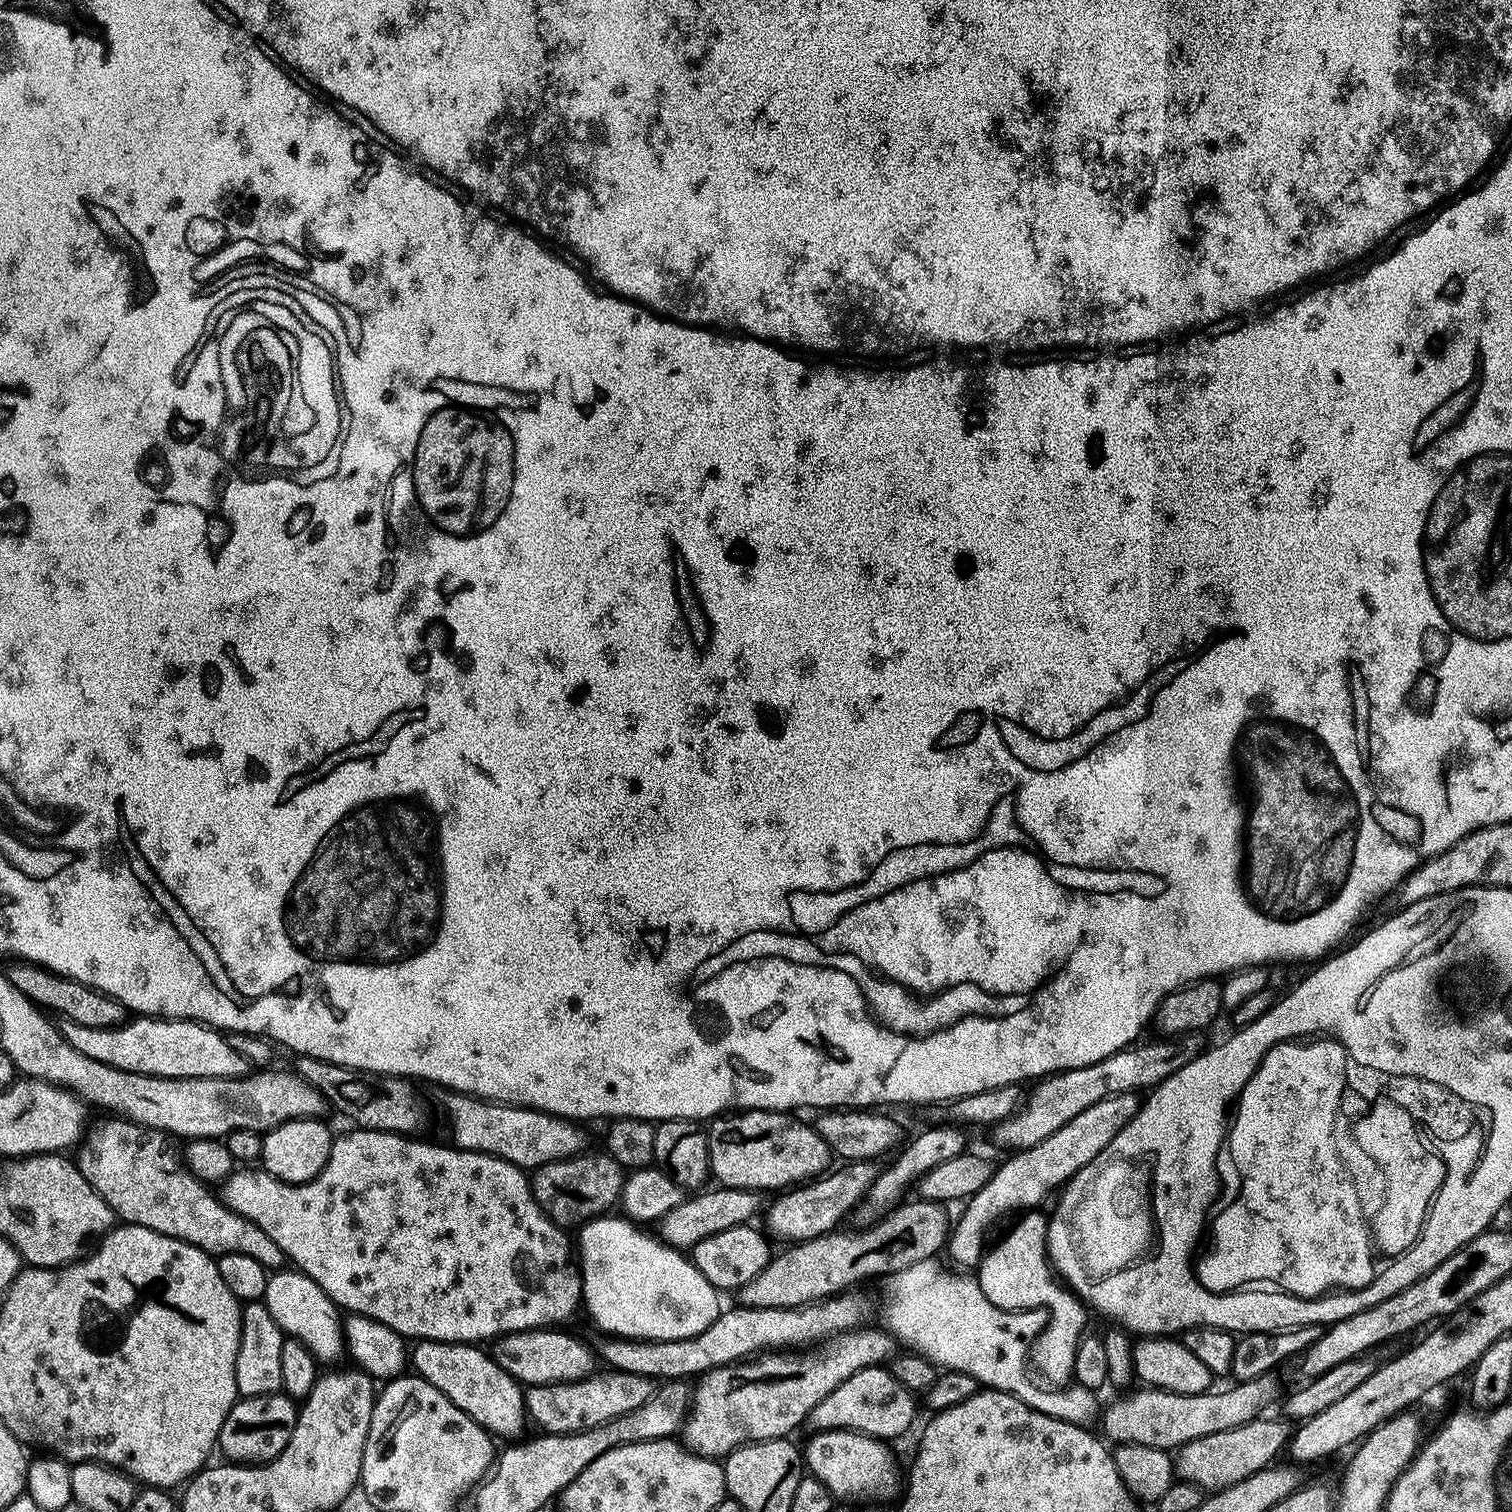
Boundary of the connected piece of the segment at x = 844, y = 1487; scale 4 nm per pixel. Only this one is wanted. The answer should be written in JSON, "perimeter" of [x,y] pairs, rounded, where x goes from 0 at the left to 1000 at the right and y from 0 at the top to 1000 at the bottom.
{"perimeter":[[[541,947],[536,950],[534,956],[531,956],[530,963],[533,971],[540,979],[545,981],[551,990],[556,989],[558,992],[585,992],[593,987],[593,968],[590,966],[590,960],[585,953],[579,950],[572,950],[571,947]]]}

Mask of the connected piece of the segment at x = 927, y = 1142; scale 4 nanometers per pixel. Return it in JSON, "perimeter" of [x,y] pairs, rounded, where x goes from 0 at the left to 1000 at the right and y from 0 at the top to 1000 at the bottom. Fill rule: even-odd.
{"perimeter":[[[620,743],[614,745],[612,749],[608,749],[601,757],[599,756],[595,760],[595,763],[590,771],[585,772],[582,778],[575,784],[573,790],[565,800],[567,810],[575,811],[579,809],[583,805],[587,804],[593,797],[599,793],[598,788],[603,786],[612,774],[618,774],[622,769],[628,766],[634,766],[641,759],[640,751],[637,745],[632,743]],[[598,759],[598,760],[597,760]]]}

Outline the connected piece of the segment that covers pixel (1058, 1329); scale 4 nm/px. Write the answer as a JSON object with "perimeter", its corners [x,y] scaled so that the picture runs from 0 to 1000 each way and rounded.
{"perimeter":[[[683,800],[656,829],[651,830],[647,837],[647,846],[649,850],[649,856],[655,862],[663,868],[681,868],[682,865],[690,865],[693,868],[693,874],[689,880],[681,889],[681,901],[683,907],[688,909],[691,915],[696,917],[706,916],[710,911],[710,903],[712,888],[717,882],[717,877],[720,868],[716,860],[708,852],[705,851],[699,844],[693,830],[693,808],[691,802]]]}

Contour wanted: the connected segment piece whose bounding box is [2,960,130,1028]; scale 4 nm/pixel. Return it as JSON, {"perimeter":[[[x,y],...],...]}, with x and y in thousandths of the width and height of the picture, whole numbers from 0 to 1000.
{"perimeter":[[[11,635],[6,638],[8,638],[5,641],[2,641],[3,646],[9,652],[12,652],[12,655],[15,655],[17,660],[22,662],[24,667],[33,671],[38,669],[40,675],[46,675],[52,679],[60,680],[77,680],[85,674],[86,670],[81,663],[69,656],[65,656],[64,653],[57,652],[45,646],[40,646],[27,638],[19,638],[18,635]]]}

